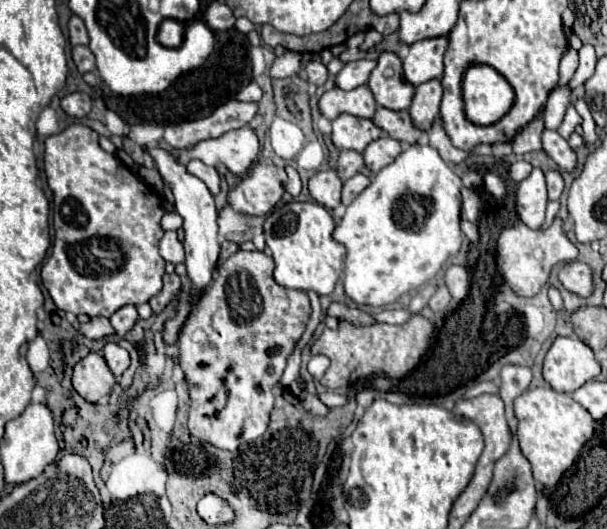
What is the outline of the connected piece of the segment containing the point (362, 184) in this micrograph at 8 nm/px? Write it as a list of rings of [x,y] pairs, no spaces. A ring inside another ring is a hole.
[[[357,173],[357,175],[351,177],[351,179],[347,179],[347,181],[343,183],[341,203],[343,203],[343,205],[349,205],[349,203],[351,203],[367,185],[369,185],[369,179],[367,179],[365,175],[361,175],[361,173]]]

